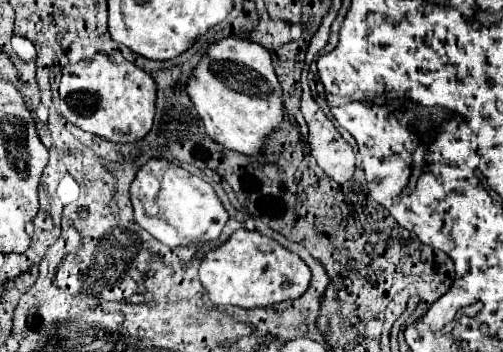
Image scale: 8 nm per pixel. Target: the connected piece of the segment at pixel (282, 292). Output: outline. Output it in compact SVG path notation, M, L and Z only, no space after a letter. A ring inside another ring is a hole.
M237 230L231 234L231 238L223 246L219 246L217 250L211 250L205 256L205 260L201 262L201 268L199 268L199 280L201 280L203 288L207 290L209 300L213 304L231 304L231 306L239 306L239 308L267 308L273 304L281 304L281 302L299 298L311 282L311 270L297 254L289 252L279 242L267 238L259 232Z

